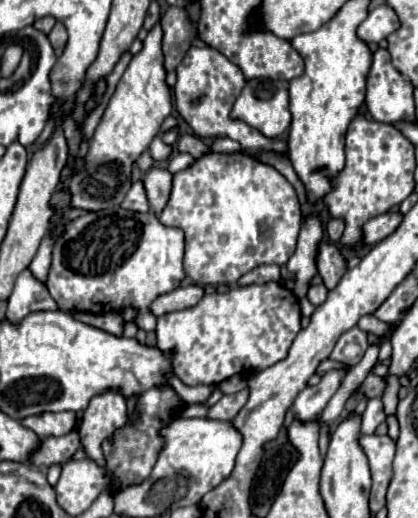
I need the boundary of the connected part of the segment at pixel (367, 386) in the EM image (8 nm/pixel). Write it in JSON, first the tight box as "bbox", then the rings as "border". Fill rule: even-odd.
{"bbox":[361,373,387,399],"border":[[[369,373],[361,389],[365,391],[365,397],[367,397],[367,399],[373,399],[373,397],[381,397],[383,391],[385,391],[385,387],[387,387],[385,377],[379,377],[379,375]]]}

